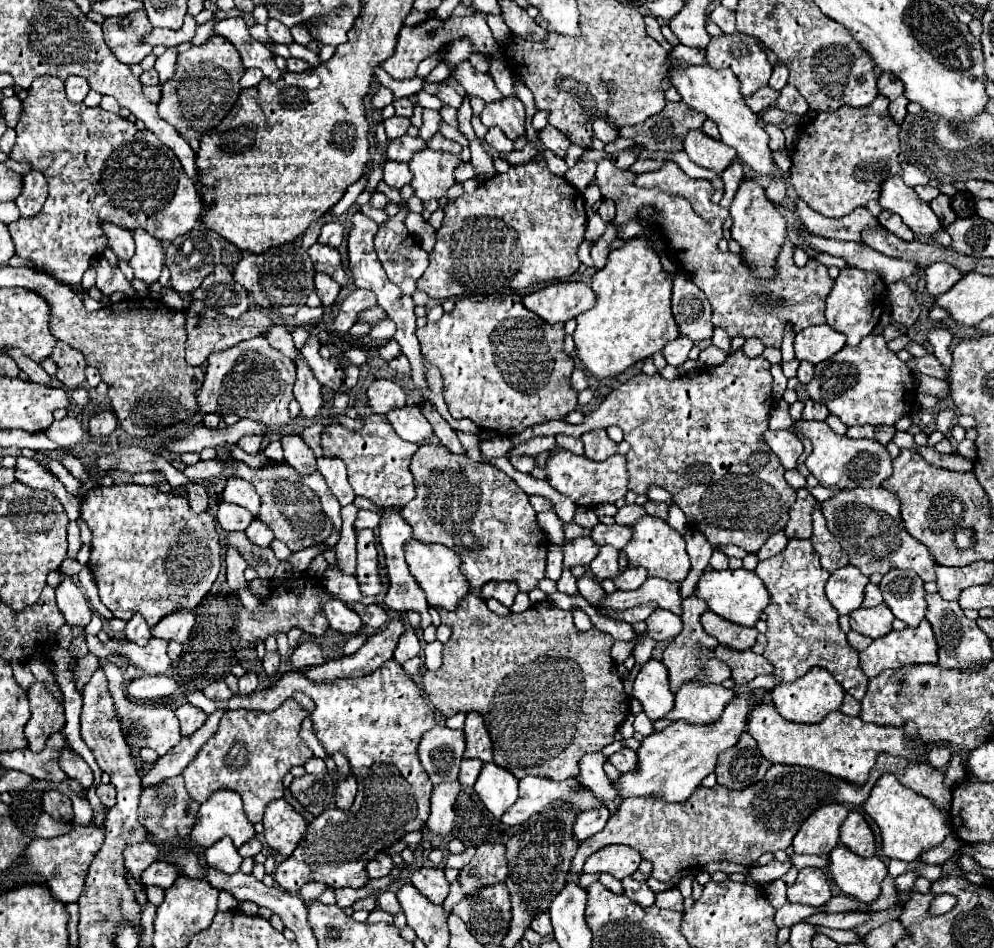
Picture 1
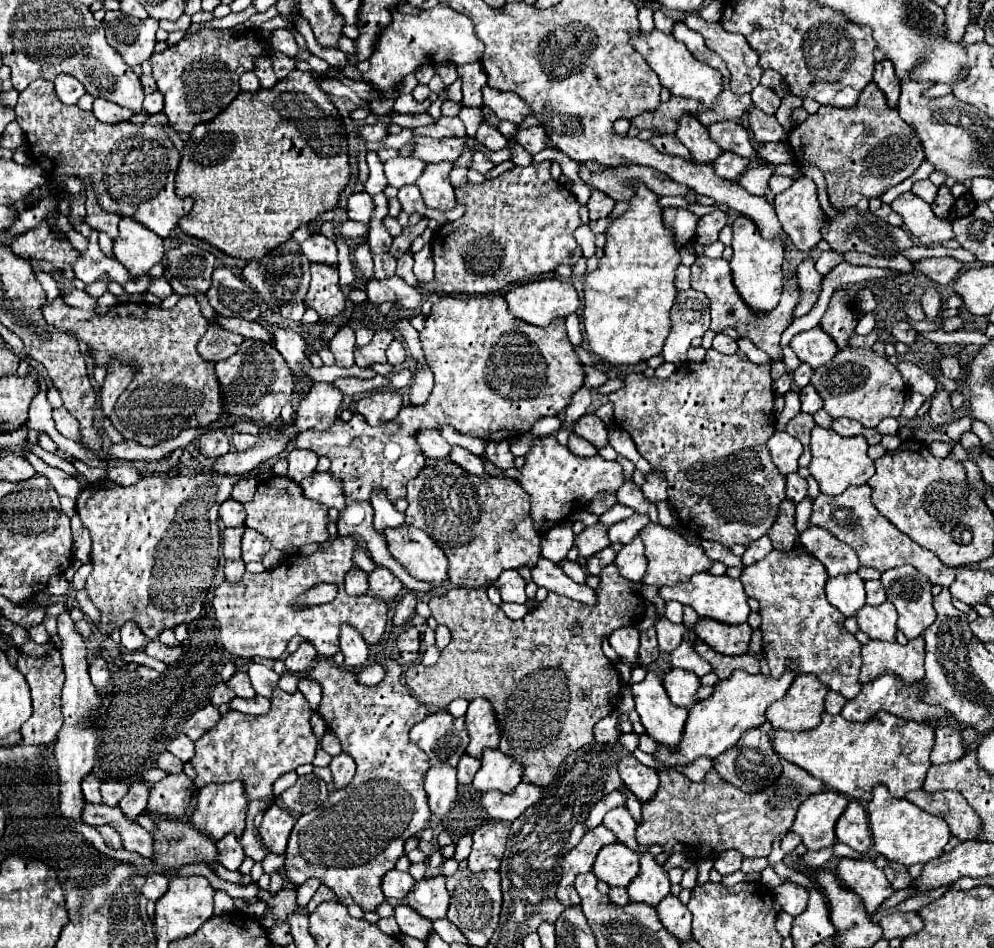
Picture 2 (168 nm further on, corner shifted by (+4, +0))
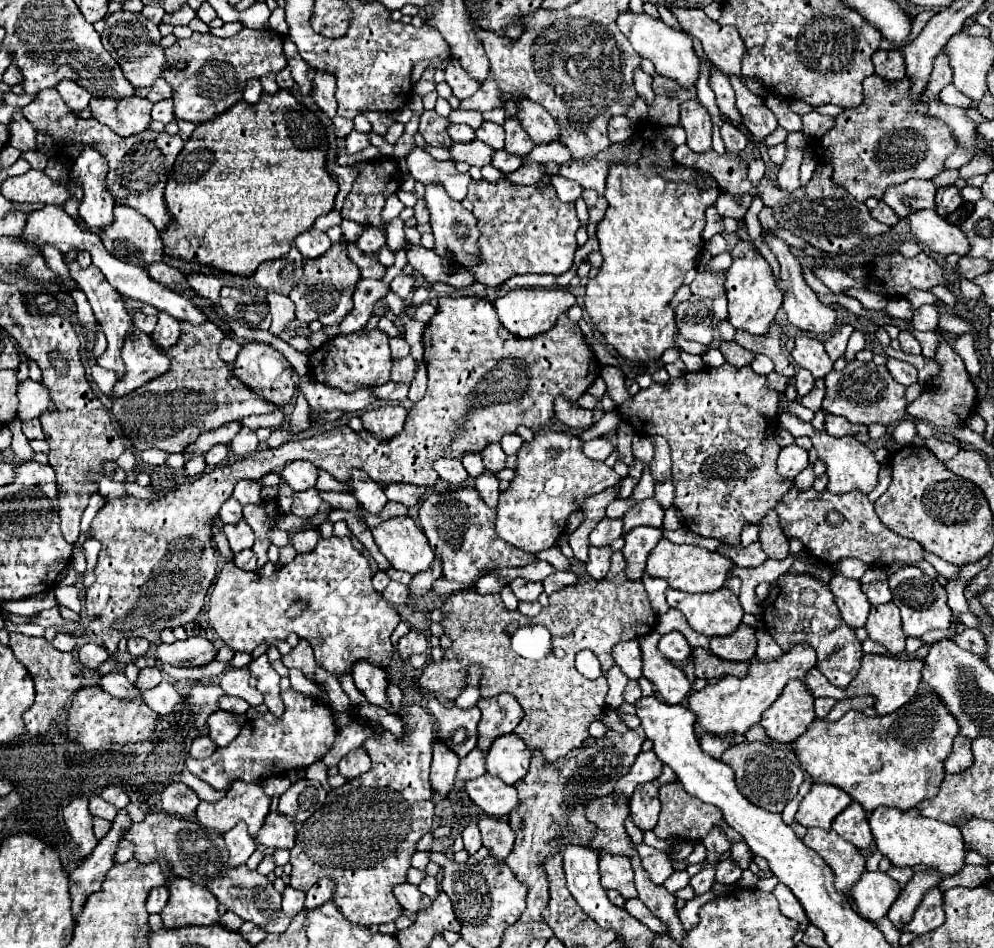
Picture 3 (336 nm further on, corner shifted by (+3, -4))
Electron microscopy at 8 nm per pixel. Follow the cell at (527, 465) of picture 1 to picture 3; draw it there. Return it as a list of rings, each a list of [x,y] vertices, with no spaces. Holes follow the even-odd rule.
[[[500,444],[486,446],[486,450],[482,450],[482,458],[484,458],[484,466],[490,472],[500,472],[506,466],[506,454],[500,448]]]

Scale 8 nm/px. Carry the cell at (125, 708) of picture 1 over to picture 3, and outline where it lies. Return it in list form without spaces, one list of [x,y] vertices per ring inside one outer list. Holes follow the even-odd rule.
[[[198,736],[198,738],[192,742],[190,754],[194,754],[194,758],[206,758],[206,756],[210,756],[214,750],[216,750],[216,746],[212,744],[212,740],[210,740],[208,736]]]

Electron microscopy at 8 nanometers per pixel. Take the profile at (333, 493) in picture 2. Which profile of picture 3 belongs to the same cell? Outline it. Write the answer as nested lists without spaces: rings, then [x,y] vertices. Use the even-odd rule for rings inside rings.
[[[318,488],[302,490],[302,492],[292,494],[292,512],[296,516],[314,516],[314,514],[318,514],[320,504],[322,504],[322,498],[320,498]]]

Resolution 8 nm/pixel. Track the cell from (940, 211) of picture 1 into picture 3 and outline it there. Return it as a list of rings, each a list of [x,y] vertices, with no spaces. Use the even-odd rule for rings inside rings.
[[[946,186],[946,188],[936,190],[936,212],[940,216],[954,212],[960,204],[962,204],[962,198],[960,198],[960,190],[956,186]]]

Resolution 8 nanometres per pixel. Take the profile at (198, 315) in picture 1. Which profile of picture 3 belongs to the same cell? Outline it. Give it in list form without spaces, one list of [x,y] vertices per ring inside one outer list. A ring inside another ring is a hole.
[[[224,338],[222,344],[220,344],[220,358],[230,364],[230,362],[236,360],[236,356],[238,356],[240,350],[242,350],[240,342],[236,342],[234,338]]]

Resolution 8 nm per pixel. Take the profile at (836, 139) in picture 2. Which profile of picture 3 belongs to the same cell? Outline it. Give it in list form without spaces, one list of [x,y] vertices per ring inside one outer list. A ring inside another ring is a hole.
[[[946,52],[934,58],[934,70],[922,94],[922,102],[910,100],[908,78],[886,82],[872,74],[864,80],[864,102],[858,108],[846,108],[842,114],[834,116],[834,126],[818,142],[810,144],[810,150],[818,160],[834,168],[834,184],[842,186],[858,202],[866,202],[866,198],[882,200],[888,186],[912,178],[930,180],[944,170],[942,162],[954,152],[954,138],[944,122],[926,118],[926,100],[938,98],[940,90],[950,82],[952,70]]]

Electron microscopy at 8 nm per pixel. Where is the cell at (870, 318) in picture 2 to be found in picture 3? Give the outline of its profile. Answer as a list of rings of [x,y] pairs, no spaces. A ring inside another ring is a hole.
[[[854,330],[852,336],[850,336],[850,340],[848,340],[848,348],[846,348],[846,358],[848,358],[848,362],[854,360],[854,354],[856,354],[858,350],[862,350],[864,346],[866,346],[866,336],[864,336],[864,332]]]

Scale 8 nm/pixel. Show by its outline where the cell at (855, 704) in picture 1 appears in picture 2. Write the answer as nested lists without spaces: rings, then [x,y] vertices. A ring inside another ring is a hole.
[[[827,692],[827,696],[825,696],[825,712],[829,712],[829,714],[839,714],[841,708],[843,708],[843,704],[845,704],[845,698],[843,698],[841,694],[837,694],[837,692]]]

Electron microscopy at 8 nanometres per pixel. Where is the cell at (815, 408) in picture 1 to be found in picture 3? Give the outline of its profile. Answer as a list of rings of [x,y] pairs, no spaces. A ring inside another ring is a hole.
[[[816,380],[814,388],[800,398],[800,404],[810,408],[812,412],[818,412],[822,408],[822,398],[824,398],[824,380]]]

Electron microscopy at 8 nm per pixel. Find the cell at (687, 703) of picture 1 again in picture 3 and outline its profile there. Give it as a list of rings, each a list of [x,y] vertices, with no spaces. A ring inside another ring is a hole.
[[[656,630],[640,638],[644,676],[650,682],[654,682],[656,690],[668,704],[680,704],[690,690],[690,682],[678,666],[674,666],[668,658],[660,654],[656,646],[658,640],[660,640],[660,634]]]

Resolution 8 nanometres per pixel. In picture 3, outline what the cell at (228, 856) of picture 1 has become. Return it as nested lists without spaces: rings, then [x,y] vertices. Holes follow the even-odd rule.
[[[236,824],[230,832],[224,834],[226,840],[226,848],[230,852],[230,860],[228,864],[232,868],[238,868],[242,864],[246,864],[246,860],[252,856],[252,852],[256,850],[254,840],[248,836],[246,824]]]

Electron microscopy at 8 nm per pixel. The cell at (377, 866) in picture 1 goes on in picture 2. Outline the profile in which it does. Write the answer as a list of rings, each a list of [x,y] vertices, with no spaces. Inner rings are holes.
[[[391,870],[389,874],[385,874],[381,884],[385,898],[395,898],[395,900],[403,900],[413,886],[415,886],[413,876],[409,872],[399,872],[399,870]]]

